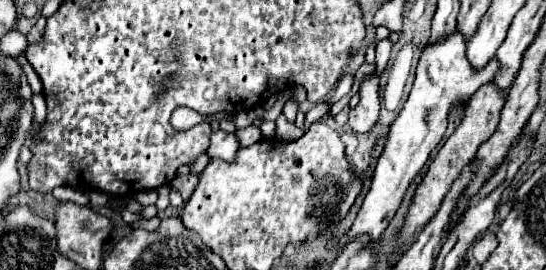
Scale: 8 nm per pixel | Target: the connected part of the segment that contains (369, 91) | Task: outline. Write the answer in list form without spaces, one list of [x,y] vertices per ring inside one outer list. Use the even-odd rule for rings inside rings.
[[[379,75],[361,83],[359,97],[361,99],[359,99],[357,107],[353,107],[349,113],[349,125],[355,133],[365,133],[375,125],[379,109],[381,109],[381,105],[379,105],[381,103],[379,101]]]

